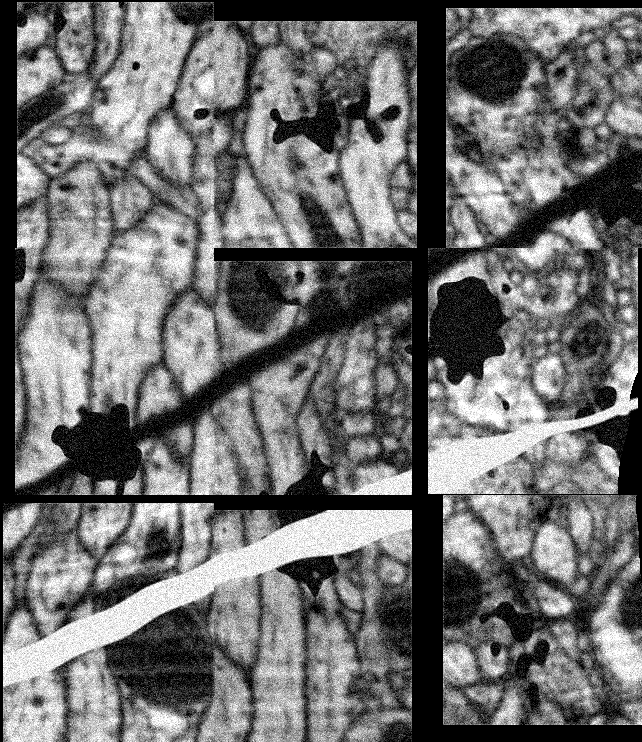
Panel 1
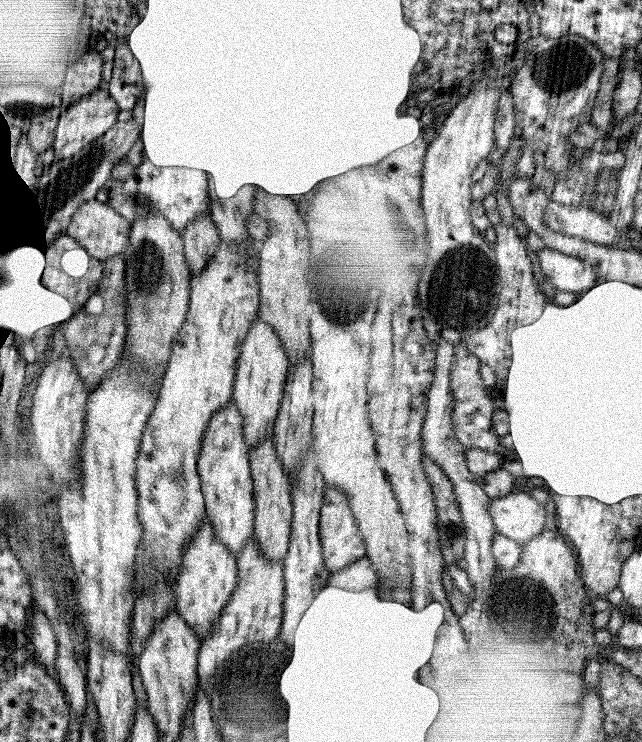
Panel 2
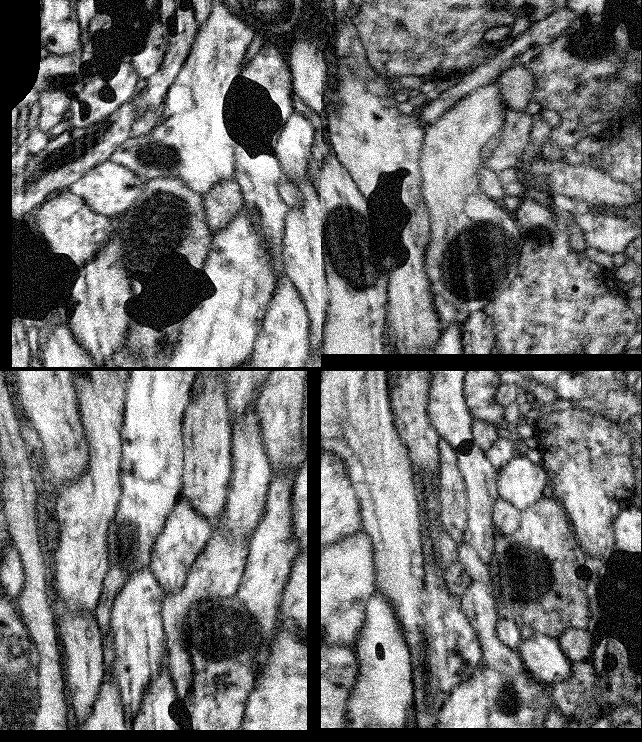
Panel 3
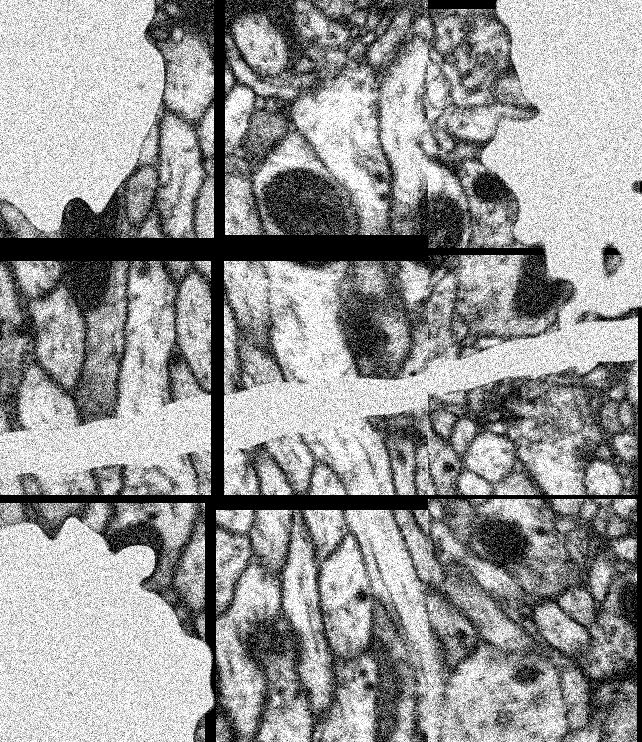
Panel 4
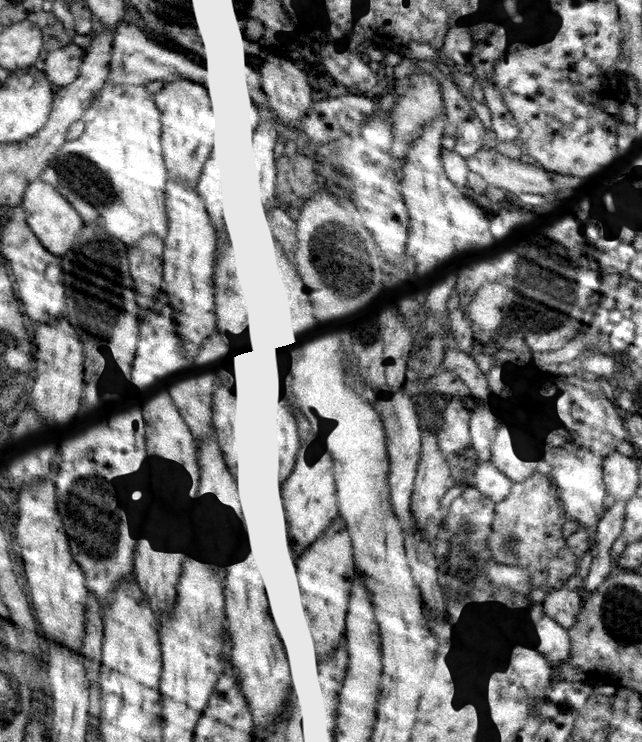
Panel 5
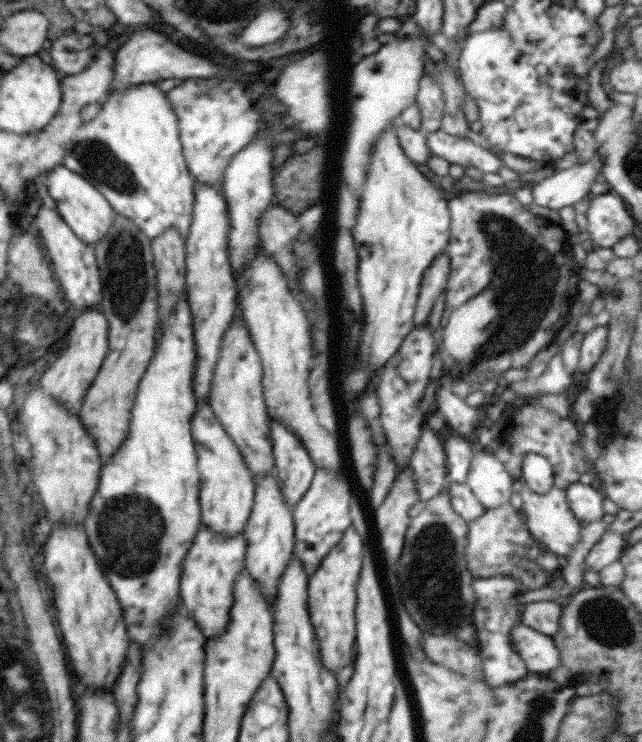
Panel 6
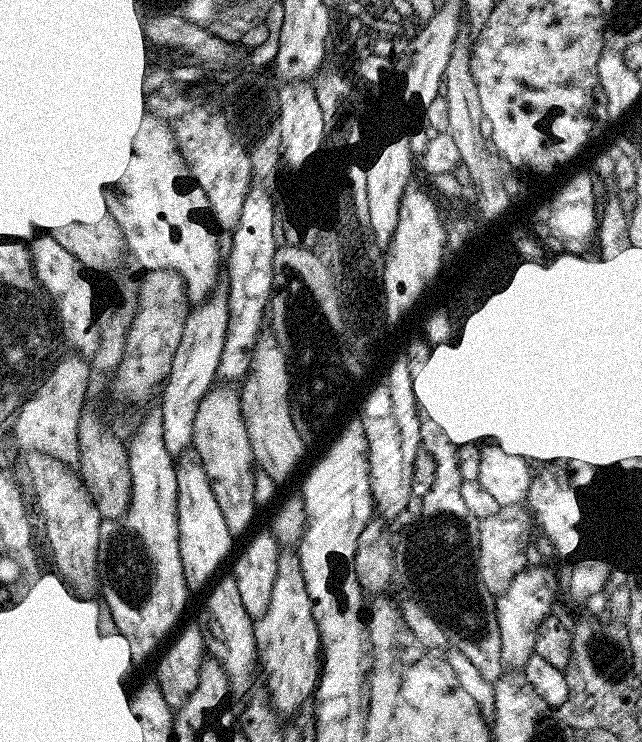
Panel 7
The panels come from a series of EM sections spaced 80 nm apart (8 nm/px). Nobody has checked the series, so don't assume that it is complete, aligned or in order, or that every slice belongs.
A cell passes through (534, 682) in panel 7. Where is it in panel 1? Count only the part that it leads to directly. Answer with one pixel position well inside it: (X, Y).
(456, 664)

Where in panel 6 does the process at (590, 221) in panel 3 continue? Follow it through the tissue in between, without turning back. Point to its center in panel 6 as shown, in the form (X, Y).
(566, 187)

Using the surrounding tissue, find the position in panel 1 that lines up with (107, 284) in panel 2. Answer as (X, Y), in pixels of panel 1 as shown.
(22, 235)

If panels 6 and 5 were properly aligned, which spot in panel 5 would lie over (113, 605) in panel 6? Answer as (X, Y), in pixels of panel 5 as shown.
(79, 588)

